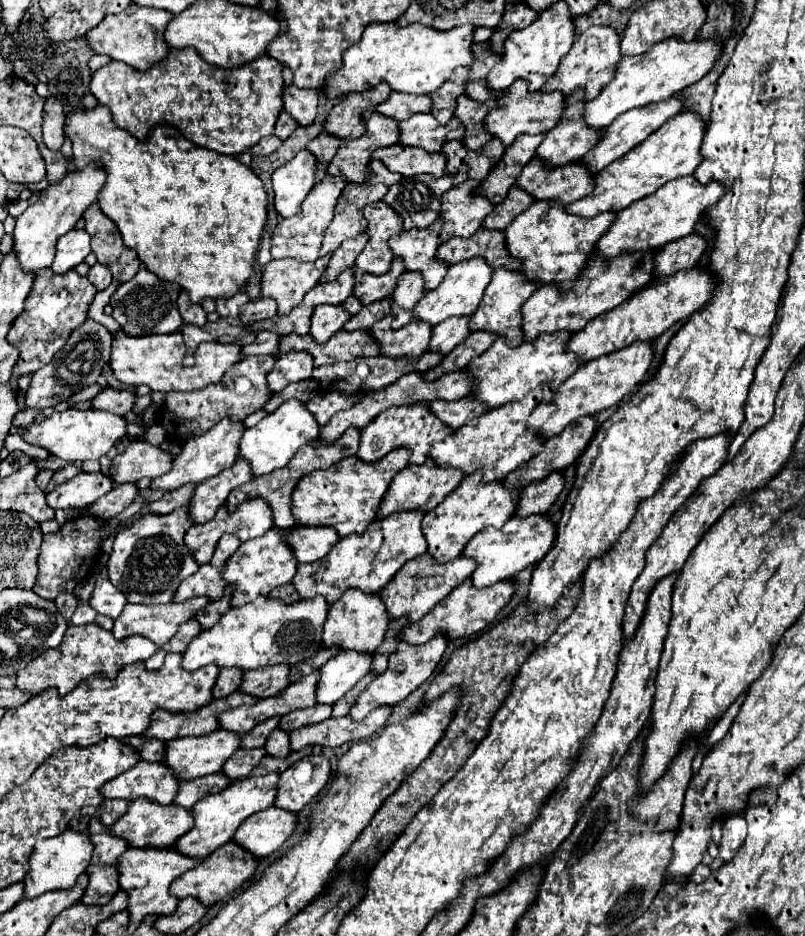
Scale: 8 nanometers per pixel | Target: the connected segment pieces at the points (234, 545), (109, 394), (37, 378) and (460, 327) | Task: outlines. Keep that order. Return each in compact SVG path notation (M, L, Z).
M224 534L220 540L218 540L218 558L228 558L232 556L240 546L240 540L236 540L234 534Z
M106 386L100 394L94 396L90 408L106 410L106 412L112 412L112 414L120 414L120 416L124 416L128 410L134 408L134 400L136 400L136 394L134 394L134 392L114 390L114 388Z
M88 320L84 326L80 326L76 332L72 332L70 340L54 356L54 360L32 374L32 384L24 394L26 408L44 410L44 408L56 406L58 402L68 400L70 396L74 396L82 388L96 384L98 376L102 374L102 366L108 364L110 344L112 344L112 334L104 326L96 324L94 320Z
M464 318L464 320L444 320L444 324L438 324L438 326L432 328L432 338L430 338L428 350L440 352L442 356L446 356L460 342L464 342L468 334L470 334L468 318Z

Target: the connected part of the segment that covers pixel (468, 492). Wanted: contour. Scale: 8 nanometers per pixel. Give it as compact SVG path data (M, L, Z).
M476 472L476 476L464 476L452 494L448 494L434 510L424 514L422 532L428 542L428 554L434 560L444 564L452 558L458 558L460 552L464 550L466 542L476 532L480 532L482 528L488 528L488 526L500 528L516 512L520 490L506 490L502 486L502 482L480 484L480 478L482 478L480 472Z

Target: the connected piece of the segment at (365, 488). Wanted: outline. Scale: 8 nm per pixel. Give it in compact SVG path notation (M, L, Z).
M400 448L400 450L392 450L388 456L384 456L376 464L366 464L366 462L358 460L356 456L352 456L352 458L340 460L338 464L334 464L328 470L310 472L308 476L304 476L296 484L296 488L292 492L292 516L294 516L296 524L298 526L330 526L330 528L338 530L338 536L362 534L368 528L368 524L376 518L378 506L380 506L380 502L382 502L394 474L398 474L402 468L408 466L408 458L410 458L410 452L406 448Z

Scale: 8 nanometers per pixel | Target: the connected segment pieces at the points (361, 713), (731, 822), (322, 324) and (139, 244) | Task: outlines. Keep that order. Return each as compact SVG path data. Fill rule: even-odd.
M436 636L422 646L412 646L406 642L400 642L398 650L390 656L386 672L376 676L370 682L370 686L356 698L356 704L350 708L350 718L356 722L362 722L366 718L366 714L378 706L394 706L396 702L402 702L410 692L414 692L422 682L426 682L432 676L432 672L436 670L436 664L440 662L440 658L446 650L446 646L448 646L448 642L444 636Z
M734 814L732 818L726 818L724 826L722 826L722 838L720 838L720 844L718 844L720 858L724 862L732 860L732 856L744 844L744 838L746 838L746 820L744 820L744 816Z
M320 304L310 320L310 336L324 344L328 340L328 336L336 334L338 330L342 330L342 326L346 324L346 320L350 318L350 314L342 308L342 306L334 306L334 304Z
M96 106L92 110L82 110L82 112L70 112L66 116L64 122L64 136L72 140L74 146L74 166L80 170L92 162L100 164L106 170L106 182L98 194L98 206L100 210L118 226L120 236L124 240L124 244L132 250L136 250L140 262L156 276L160 276L160 280L168 280L168 282L176 282L180 284L188 294L190 300L200 304L204 298L222 298L222 296L234 296L236 292L240 292L246 284L246 280L254 274L254 264L256 264L256 252L258 252L258 244L260 244L260 234L266 226L266 192L262 186L262 180L244 164L240 164L234 156L224 156L218 152L208 152L208 148L196 148L196 144L192 144L190 140L186 140L184 136L180 136L180 132L176 132L172 126L168 124L156 124L156 128L152 128L152 132L148 134L148 140L138 140L136 136L132 136L130 132L118 128L112 122L112 116L108 112L108 108L104 106Z

